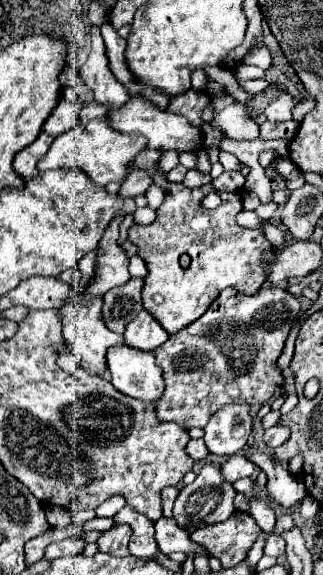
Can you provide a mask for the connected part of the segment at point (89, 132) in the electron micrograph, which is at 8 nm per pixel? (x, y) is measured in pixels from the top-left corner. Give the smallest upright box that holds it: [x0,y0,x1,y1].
[39,104,147,186]

